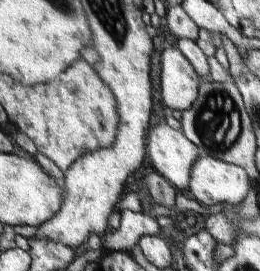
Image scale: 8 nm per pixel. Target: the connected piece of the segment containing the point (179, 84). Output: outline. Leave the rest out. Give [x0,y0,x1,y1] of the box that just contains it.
[161,47,203,112]

